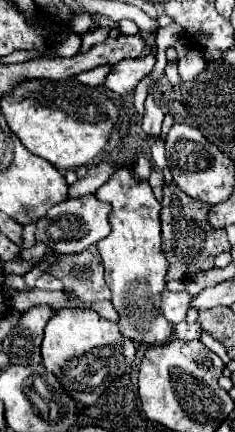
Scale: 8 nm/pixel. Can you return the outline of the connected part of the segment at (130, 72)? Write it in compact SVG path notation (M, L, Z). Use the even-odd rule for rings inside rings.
M154 54L140 56L138 60L120 60L112 66L112 72L108 74L104 86L116 94L128 94L154 68L154 62Z

